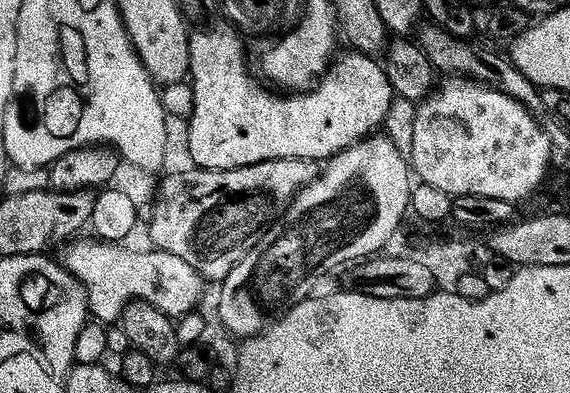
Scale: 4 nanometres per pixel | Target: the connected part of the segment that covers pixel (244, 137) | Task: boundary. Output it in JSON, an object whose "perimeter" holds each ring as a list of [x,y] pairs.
{"perimeter":[[[217,28],[214,32],[196,32],[189,33],[189,71],[187,73],[188,83],[193,89],[193,109],[187,118],[189,124],[189,156],[194,165],[199,168],[238,168],[239,166],[247,166],[255,162],[263,162],[264,160],[274,160],[275,158],[299,158],[300,160],[316,160],[324,162],[337,152],[343,151],[347,146],[351,146],[356,140],[364,140],[366,136],[376,133],[378,129],[385,123],[385,115],[391,106],[394,98],[394,91],[384,67],[380,63],[376,64],[372,55],[349,50],[346,56],[341,56],[332,61],[328,65],[327,71],[316,81],[312,90],[298,91],[296,94],[279,94],[276,91],[268,92],[265,88],[260,88],[255,81],[249,77],[249,72],[245,69],[245,52],[241,49],[241,40],[236,36],[238,33],[224,32],[223,29]]]}

